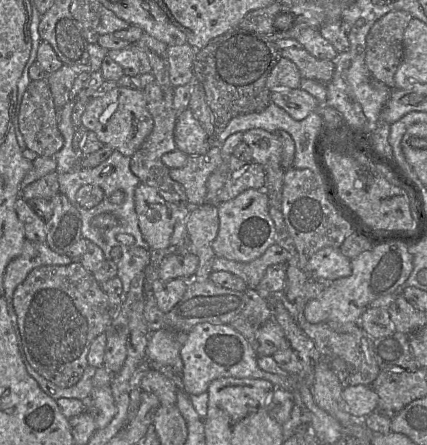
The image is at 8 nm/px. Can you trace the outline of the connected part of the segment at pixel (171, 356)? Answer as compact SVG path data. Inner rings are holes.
M161 328L151 332L148 346L147 359L169 366L173 372L182 375L183 362L180 351L186 342L188 333Z

